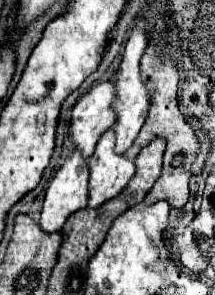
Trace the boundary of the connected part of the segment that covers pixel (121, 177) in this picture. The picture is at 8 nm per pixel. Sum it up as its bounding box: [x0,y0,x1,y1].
[88,131,134,207]

